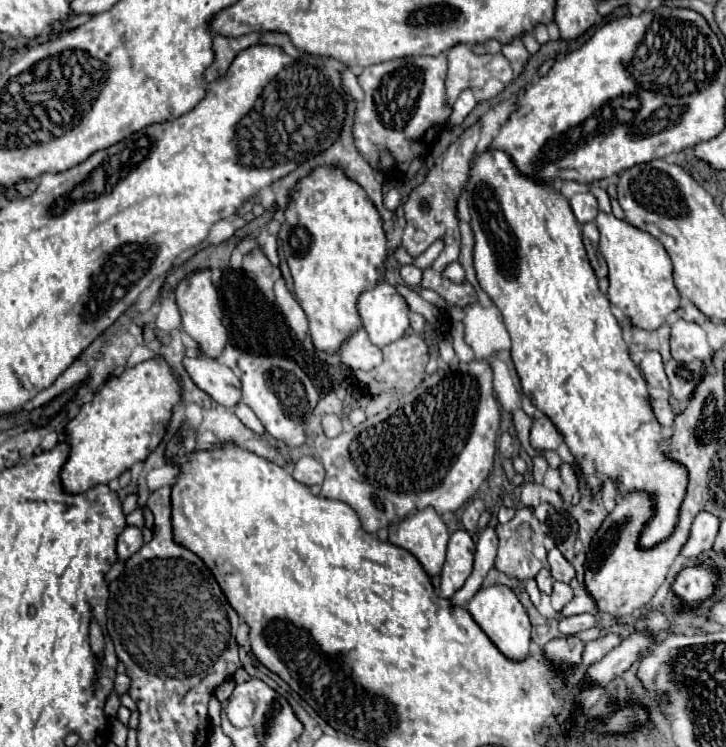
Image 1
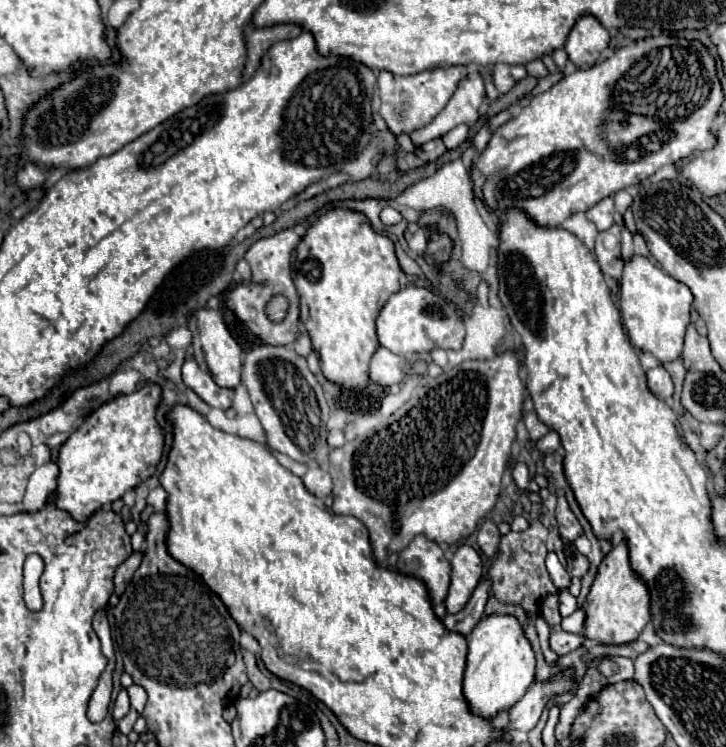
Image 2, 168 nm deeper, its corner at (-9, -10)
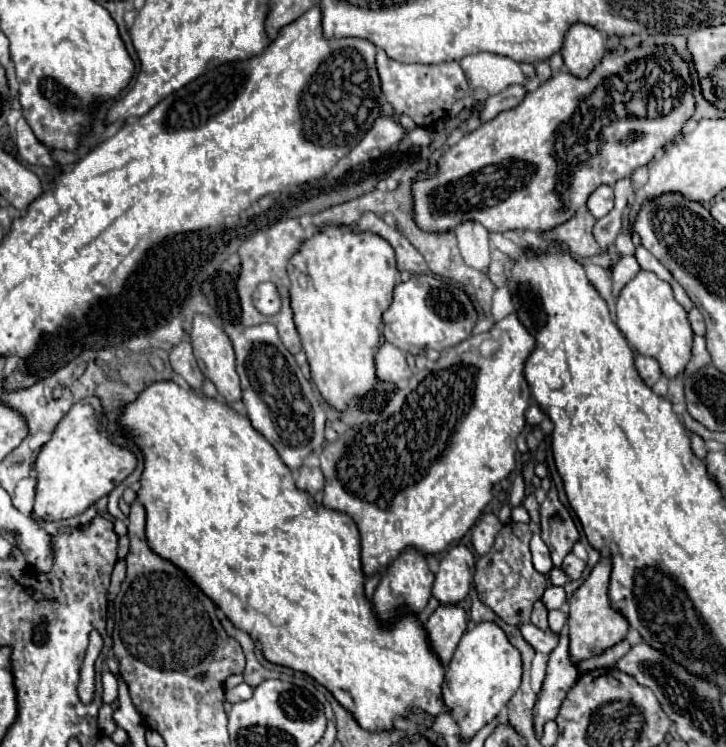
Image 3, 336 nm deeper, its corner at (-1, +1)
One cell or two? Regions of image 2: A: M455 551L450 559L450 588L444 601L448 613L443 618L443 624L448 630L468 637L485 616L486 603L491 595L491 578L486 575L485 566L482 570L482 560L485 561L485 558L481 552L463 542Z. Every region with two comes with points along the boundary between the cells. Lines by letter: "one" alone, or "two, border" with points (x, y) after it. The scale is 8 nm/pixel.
A: two, border (485, 573), (477, 581), (473, 592), (463, 607), (456, 613), (448, 613)

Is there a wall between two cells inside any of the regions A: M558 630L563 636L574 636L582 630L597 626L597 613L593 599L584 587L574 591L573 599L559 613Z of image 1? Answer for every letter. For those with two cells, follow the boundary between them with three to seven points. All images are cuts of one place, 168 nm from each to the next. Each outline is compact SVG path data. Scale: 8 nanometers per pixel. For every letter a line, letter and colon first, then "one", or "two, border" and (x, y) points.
A: two, border (596, 615), (593, 613), (579, 613), (560, 617)

